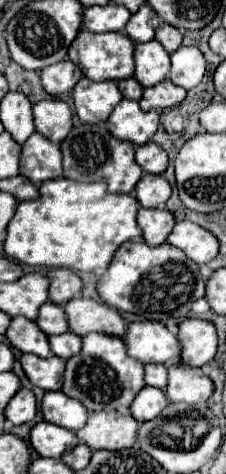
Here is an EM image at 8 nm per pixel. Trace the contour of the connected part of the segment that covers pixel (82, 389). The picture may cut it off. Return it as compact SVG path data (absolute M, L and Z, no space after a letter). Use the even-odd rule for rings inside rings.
M87 334L83 338L83 348L77 356L67 360L67 370L63 376L63 392L79 402L83 402L91 412L117 410L119 406L129 408L135 394L145 386L143 380L145 366L127 356L125 342L117 336L107 334Z

